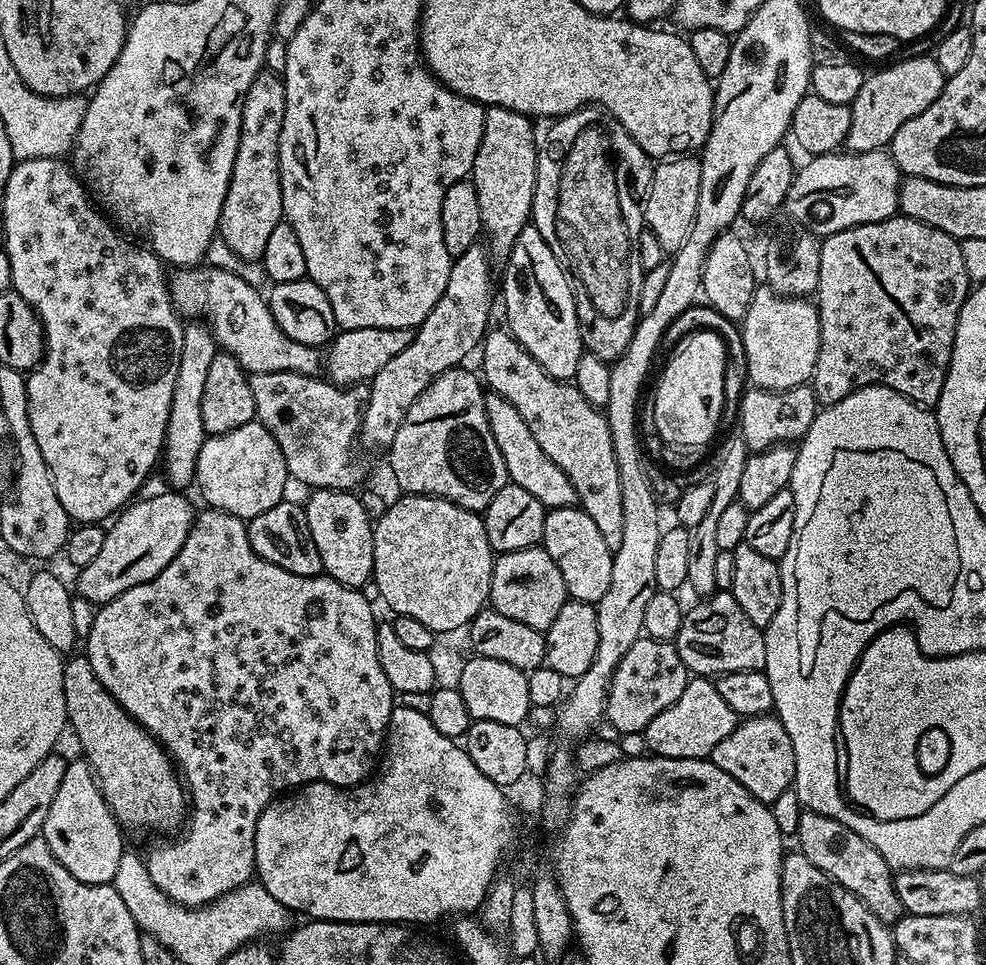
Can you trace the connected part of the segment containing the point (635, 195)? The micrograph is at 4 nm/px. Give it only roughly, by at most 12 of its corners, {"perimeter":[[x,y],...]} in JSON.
{"perimeter":[[599,106],[549,124],[531,223],[585,349],[642,315],[654,160]]}

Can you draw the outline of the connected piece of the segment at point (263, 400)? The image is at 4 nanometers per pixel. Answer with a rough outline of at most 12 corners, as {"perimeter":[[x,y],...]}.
{"perimeter":[[254,372],[256,419],[308,490],[363,482],[367,383]]}

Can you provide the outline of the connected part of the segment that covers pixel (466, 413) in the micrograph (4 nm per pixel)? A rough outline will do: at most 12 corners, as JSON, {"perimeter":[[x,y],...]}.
{"perimeter":[[446,370],[386,455],[401,493],[483,513],[510,481],[481,377]]}

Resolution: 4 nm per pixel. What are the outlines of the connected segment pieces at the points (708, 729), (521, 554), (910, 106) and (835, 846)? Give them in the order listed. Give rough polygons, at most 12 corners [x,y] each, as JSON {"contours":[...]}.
{"contours":[[[692,676],[644,728],[674,762],[711,757],[737,723],[715,683]],[[537,546],[495,557],[488,598],[545,633],[570,597]],[[931,55],[865,75],[849,152],[884,150],[938,98]],[[801,811],[798,850],[883,924],[894,869],[847,824]]]}

